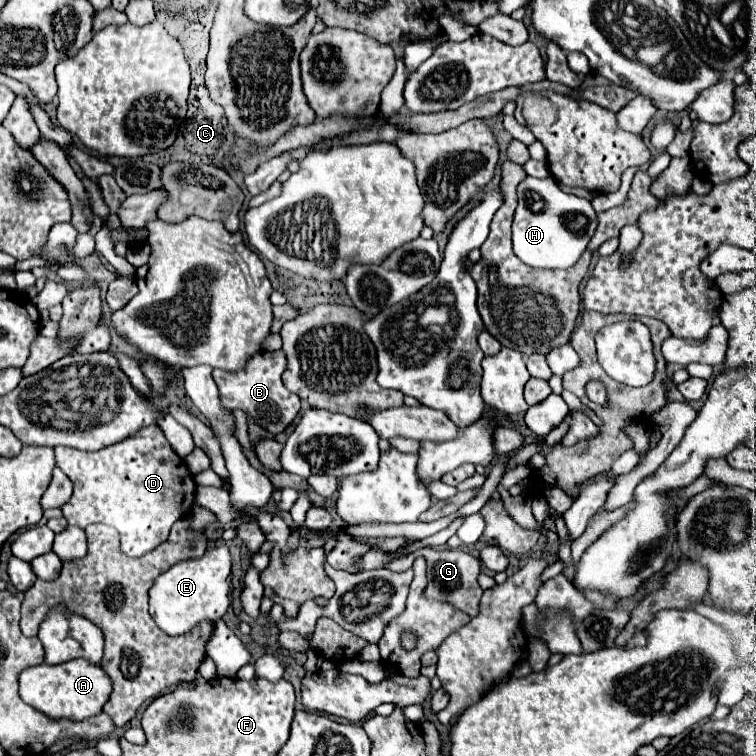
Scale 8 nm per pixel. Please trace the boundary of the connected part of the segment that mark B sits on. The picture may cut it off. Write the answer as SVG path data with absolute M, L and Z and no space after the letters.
M256 352L248 364L238 372L226 372L216 370L216 384L220 390L220 404L222 408L234 410L240 408L242 412L248 412L262 428L266 428L272 434L280 434L298 414L300 410L300 398L282 384L282 372L284 372L284 352Z

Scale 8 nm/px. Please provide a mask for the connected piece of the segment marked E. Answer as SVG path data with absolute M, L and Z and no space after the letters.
M218 544L212 550L206 550L202 558L184 560L174 564L170 570L160 574L150 588L150 614L156 620L158 628L168 636L180 636L188 632L202 620L216 622L220 620L228 606L228 576L232 570L232 556L226 544Z

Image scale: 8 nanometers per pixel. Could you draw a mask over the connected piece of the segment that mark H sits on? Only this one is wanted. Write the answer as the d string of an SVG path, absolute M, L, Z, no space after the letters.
M526 176L518 184L518 208L516 208L516 216L514 216L514 224L512 224L512 242L514 242L514 254L524 264L534 266L534 268L570 268L570 266L574 266L576 260L588 248L588 242L594 236L596 226L598 226L598 218L596 218L596 212L594 212L590 200L584 200L584 198L578 198L572 194L564 194L552 178L540 180L540 178Z

